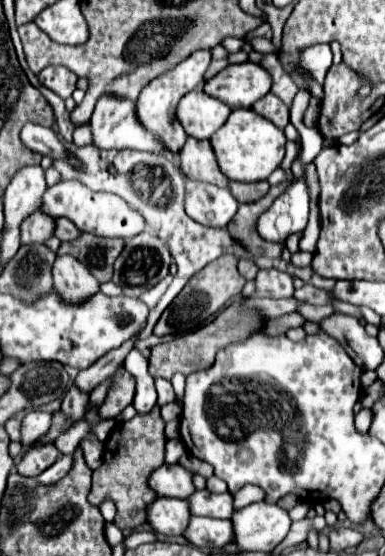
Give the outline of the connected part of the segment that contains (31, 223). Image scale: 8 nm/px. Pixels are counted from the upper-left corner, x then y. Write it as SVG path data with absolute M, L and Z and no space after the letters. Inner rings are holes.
M35 211L21 225L21 243L45 243L55 235L55 217Z

